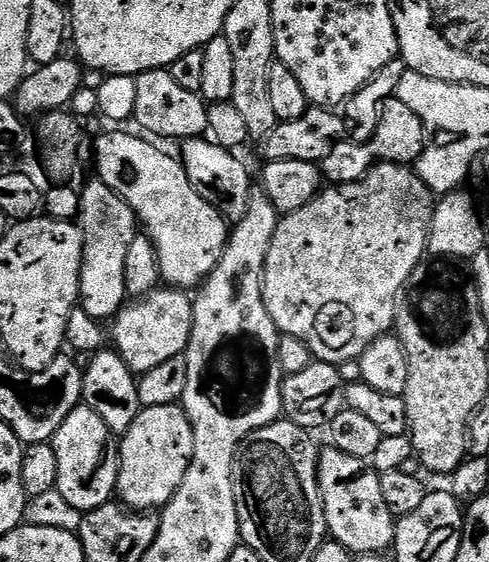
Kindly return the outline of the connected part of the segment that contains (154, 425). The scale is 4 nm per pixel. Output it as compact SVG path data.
M179 403L141 407L138 418L119 441L120 473L116 490L119 503L132 510L160 510L172 501L194 454L194 430Z

